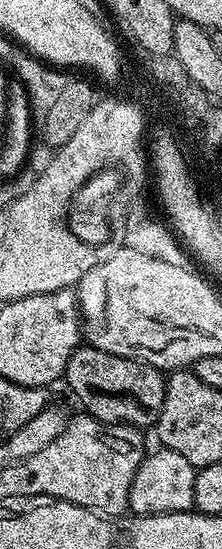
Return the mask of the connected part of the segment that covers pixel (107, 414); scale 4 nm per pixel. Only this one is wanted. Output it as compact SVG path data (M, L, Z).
M80 346L71 355L66 380L72 394L83 403L82 411L106 424L130 424L140 430L150 429L158 422L165 402L167 381L158 368L90 346Z

